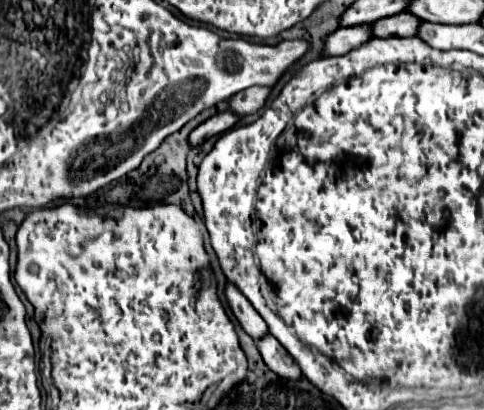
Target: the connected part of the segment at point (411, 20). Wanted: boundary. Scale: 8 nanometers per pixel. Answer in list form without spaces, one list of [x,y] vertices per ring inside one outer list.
[[[398,13],[372,23],[374,37],[414,37],[416,29],[420,29],[424,21],[420,17],[412,17],[410,13]]]

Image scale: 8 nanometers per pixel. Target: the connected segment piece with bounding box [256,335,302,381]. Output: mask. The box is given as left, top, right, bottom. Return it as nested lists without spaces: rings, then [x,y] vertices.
[[[262,337],[256,341],[260,355],[264,359],[264,363],[276,371],[278,377],[290,379],[290,381],[300,381],[302,373],[300,373],[300,365],[294,361],[294,357],[276,341],[276,337]]]

